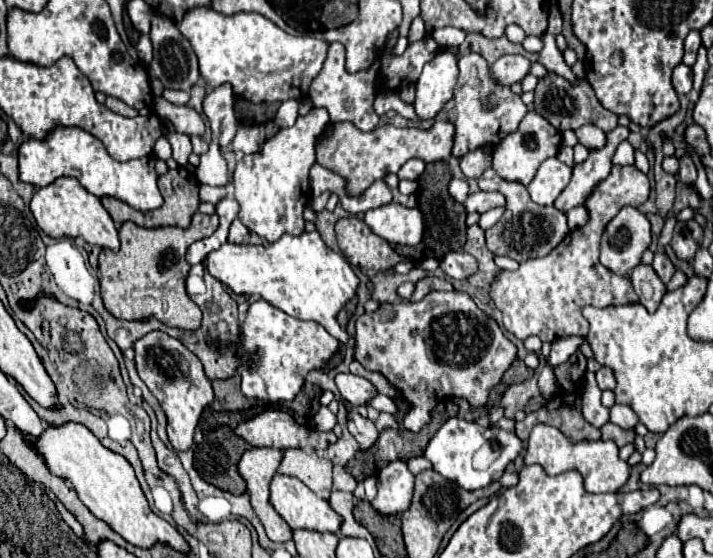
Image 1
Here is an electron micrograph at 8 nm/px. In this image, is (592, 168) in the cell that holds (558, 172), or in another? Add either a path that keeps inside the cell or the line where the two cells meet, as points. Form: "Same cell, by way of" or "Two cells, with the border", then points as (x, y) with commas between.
Two cells, with the border (554, 205), (555, 201), (558, 199), (558, 196), (560, 196), (560, 194), (567, 188), (567, 185), (570, 183), (573, 174), (573, 167)

